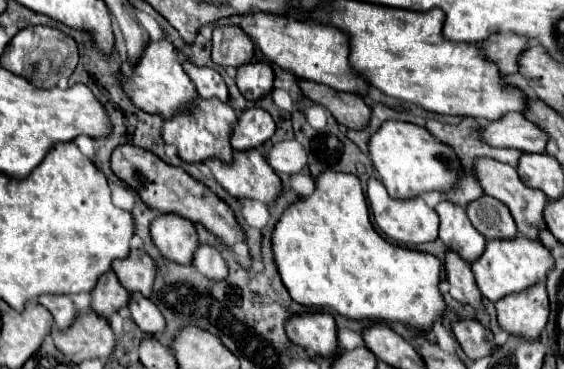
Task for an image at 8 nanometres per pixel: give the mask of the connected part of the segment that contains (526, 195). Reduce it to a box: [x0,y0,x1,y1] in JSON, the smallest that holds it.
[474,158,548,240]

